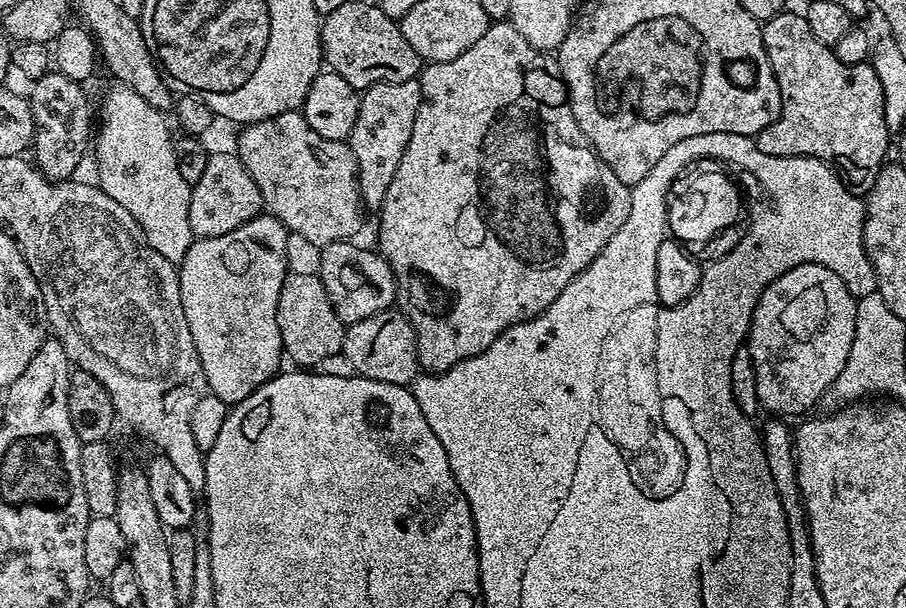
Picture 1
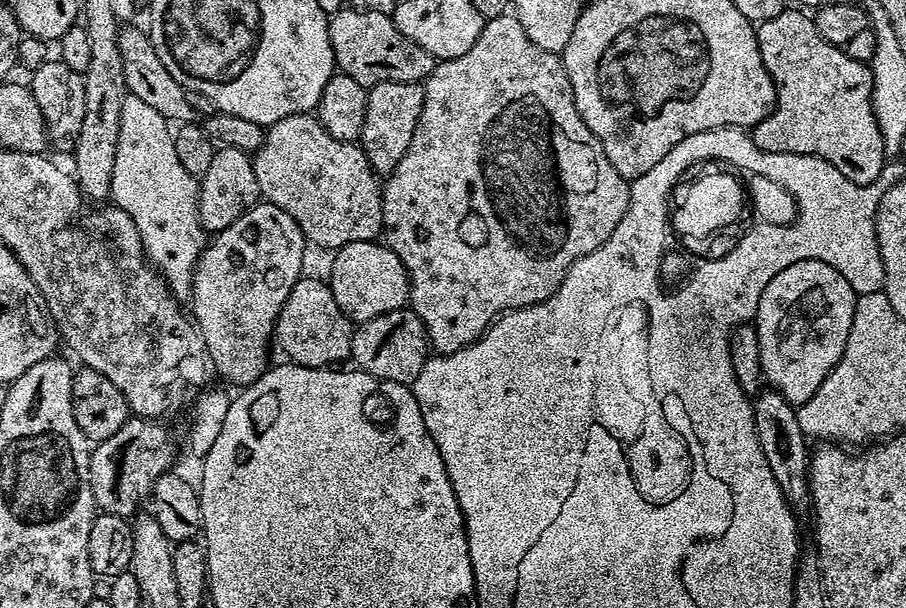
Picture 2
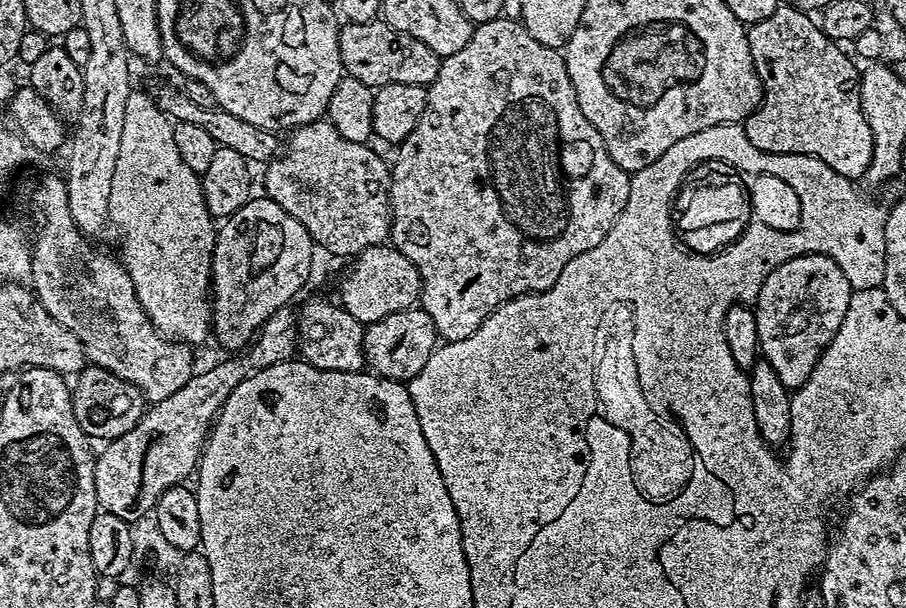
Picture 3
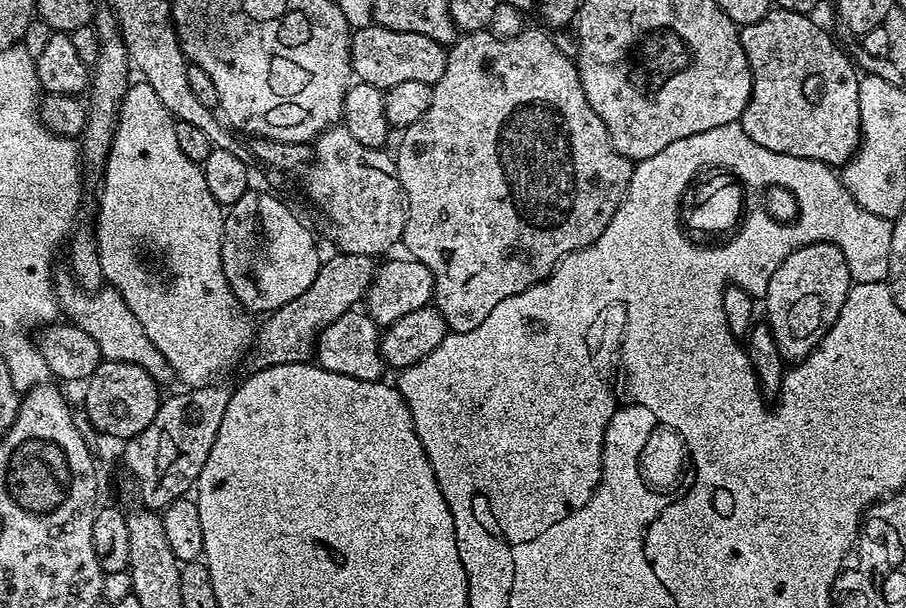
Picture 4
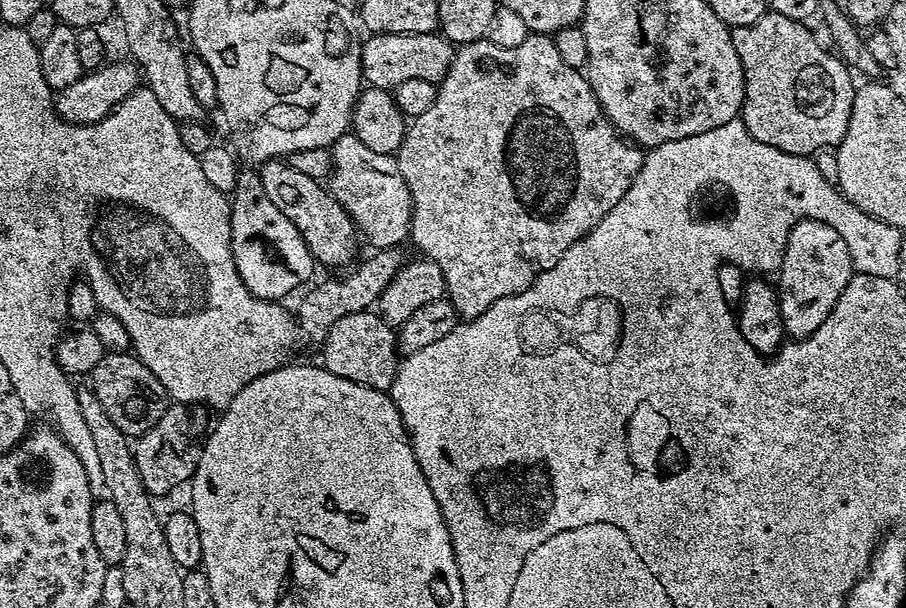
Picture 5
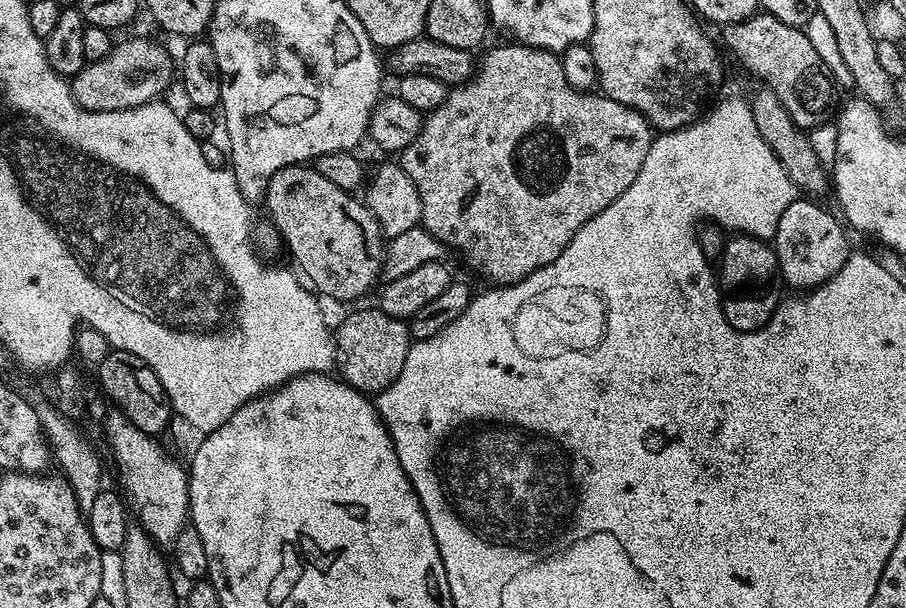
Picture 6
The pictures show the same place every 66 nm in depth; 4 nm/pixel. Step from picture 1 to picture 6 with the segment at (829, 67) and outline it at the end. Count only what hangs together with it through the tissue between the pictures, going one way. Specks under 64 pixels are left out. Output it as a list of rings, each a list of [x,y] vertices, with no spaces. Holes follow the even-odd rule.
[[[767,14],[723,25],[725,44],[740,58],[740,64],[765,84],[801,130],[819,128],[832,108],[833,76],[818,56],[803,27],[787,24]]]

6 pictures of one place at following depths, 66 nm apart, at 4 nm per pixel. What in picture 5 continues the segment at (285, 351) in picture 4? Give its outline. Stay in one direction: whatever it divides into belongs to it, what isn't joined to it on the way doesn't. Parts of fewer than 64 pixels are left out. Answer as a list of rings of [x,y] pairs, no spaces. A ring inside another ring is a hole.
[[[399,247],[381,248],[373,251],[371,253],[373,256],[366,257],[364,261],[362,261],[363,259],[359,261],[359,264],[361,263],[360,268],[353,267],[351,270],[337,275],[340,276],[337,280],[324,280],[317,288],[309,287],[303,293],[305,296],[304,301],[300,304],[300,309],[295,309],[294,312],[294,319],[299,331],[303,335],[304,332],[308,335],[310,343],[320,346],[328,337],[330,326],[334,326],[334,322],[338,322],[338,318],[346,318],[346,314],[371,309],[379,301],[380,295],[386,290],[386,286],[390,286],[390,282],[396,277],[400,268],[405,265],[406,256],[403,256],[400,251]]]

